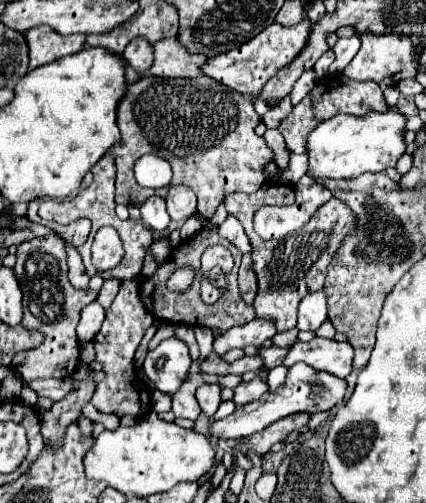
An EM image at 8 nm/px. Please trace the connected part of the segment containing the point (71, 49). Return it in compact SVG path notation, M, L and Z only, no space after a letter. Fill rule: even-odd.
M47 25L29 29L23 35L29 45L29 69L41 67L41 65L51 63L65 55L73 55L85 47L85 35L61 37Z

